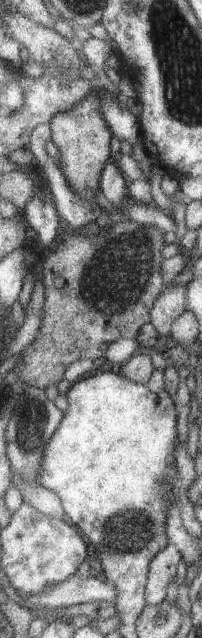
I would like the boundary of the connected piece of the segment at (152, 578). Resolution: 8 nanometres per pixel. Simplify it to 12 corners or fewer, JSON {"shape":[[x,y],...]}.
{"shape":[[171,543],[151,558],[143,588],[146,605],[164,600],[180,552]]}

